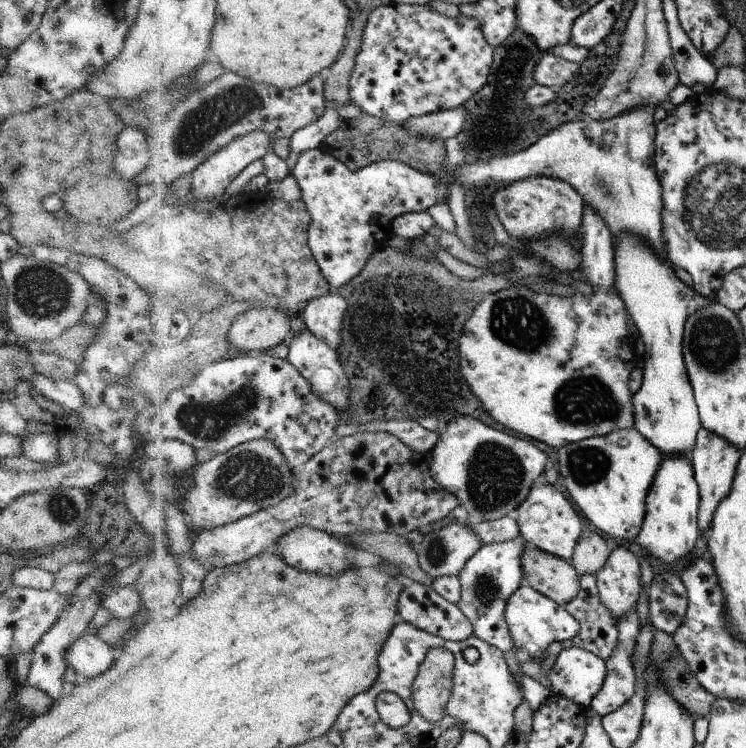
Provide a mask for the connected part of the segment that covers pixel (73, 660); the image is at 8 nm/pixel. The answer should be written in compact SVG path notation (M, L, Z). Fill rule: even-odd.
M80 635L66 654L66 664L82 678L94 678L106 672L114 664L112 645L100 640L97 635Z

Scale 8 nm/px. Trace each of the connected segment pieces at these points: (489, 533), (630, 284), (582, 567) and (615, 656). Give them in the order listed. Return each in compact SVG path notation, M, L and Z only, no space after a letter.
M506 515L496 520L471 523L468 521L466 526L476 532L482 540L482 546L497 542L508 542L516 540L519 537L520 531L518 522L514 515Z
M620 232L617 241L613 242L613 247L616 251L614 258L616 290L622 298L622 302L625 302L629 318L632 318L646 346L645 356L641 361L643 367L642 383L638 391L634 393L633 398L634 426L640 434L644 435L644 438L649 439L661 451L662 455L690 455L694 446L697 446L697 434L698 430L701 430L701 422L682 356L682 339L684 323L688 318L688 303L697 294L696 290L678 279L675 268L662 255L656 254L638 236Z
M584 530L578 538L570 562L580 576L584 574L597 575L600 568L606 564L610 552L608 543L600 534L592 530Z
M628 612L618 621L619 637L614 652L608 657L606 666L608 676L605 678L604 688L593 698L590 709L598 716L618 710L634 696L637 676L634 670L634 646L637 645L639 634L638 612Z

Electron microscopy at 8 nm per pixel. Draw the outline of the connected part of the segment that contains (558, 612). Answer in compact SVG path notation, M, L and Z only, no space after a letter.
M525 583L509 598L505 617L514 639L514 646L525 659L540 658L544 652L547 652L546 648L552 642L573 639L578 634L578 630L581 630L580 623L565 607Z

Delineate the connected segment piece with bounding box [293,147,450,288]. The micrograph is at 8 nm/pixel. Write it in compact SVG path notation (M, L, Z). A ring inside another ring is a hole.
M320 147L316 149L310 149L306 151L301 157L299 162L296 164L296 167L293 170L293 176L296 181L299 183L300 189L302 189L302 200L306 202L306 206L310 208L310 214L312 218L311 228L310 228L310 246L312 246L312 250L314 250L314 256L318 259L318 264L322 267L322 272L324 272L324 276L328 278L328 282L330 282L331 286L336 288L344 288L344 286L348 286L348 284L352 284L362 272L364 272L364 268L366 268L367 264L370 262L370 259L380 248L389 247L388 241L392 240L392 235L394 235L394 220L396 218L400 218L402 214L408 213L425 213L430 206L434 206L434 204L438 204L438 202L446 202L448 201L448 197L450 196L450 190L448 186L444 186L442 182L438 182L434 175L424 174L410 168L410 166L406 166L402 161L395 160L381 160L371 164L370 166L364 167L360 172L354 172L354 170L350 170L348 165L345 162L342 162L339 158L336 158L333 154L330 154L325 148Z

